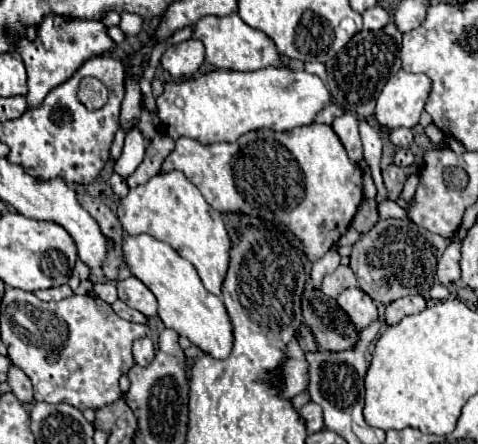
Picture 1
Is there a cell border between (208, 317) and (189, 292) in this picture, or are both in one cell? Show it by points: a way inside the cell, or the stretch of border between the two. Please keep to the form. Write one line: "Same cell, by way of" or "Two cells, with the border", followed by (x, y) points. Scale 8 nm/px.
Same cell, by way of (195, 306)

